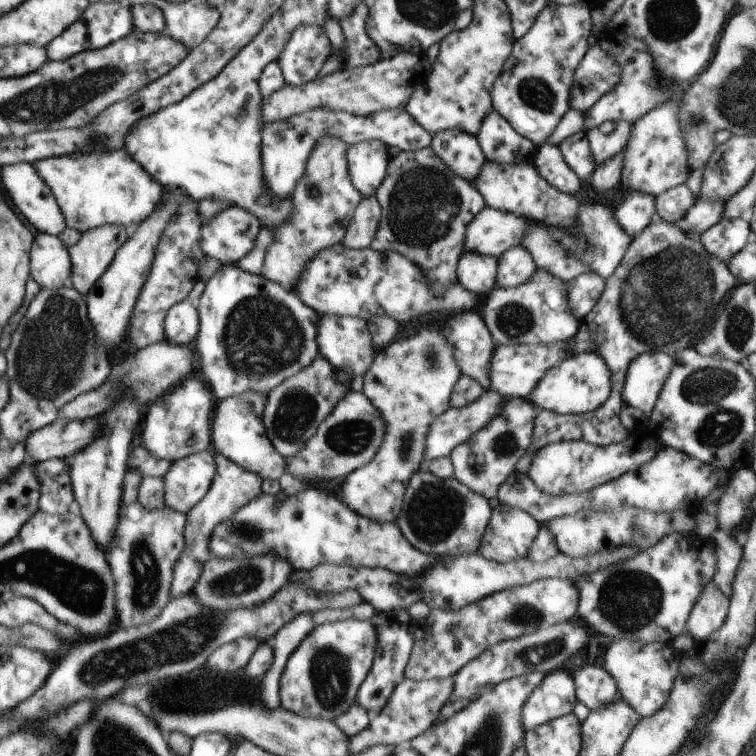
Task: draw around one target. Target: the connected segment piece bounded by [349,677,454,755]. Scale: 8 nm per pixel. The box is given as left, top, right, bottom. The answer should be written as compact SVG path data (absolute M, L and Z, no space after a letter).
M453 677L420 682L405 678L394 689L384 708L372 715L368 728L349 737L349 754L358 754L366 748L378 745L401 747L410 744L413 738L424 734L428 727L434 723L434 720L438 718L440 708L450 700L452 686L454 686Z

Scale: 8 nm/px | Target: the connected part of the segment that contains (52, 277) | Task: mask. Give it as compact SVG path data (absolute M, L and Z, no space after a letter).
M38 231L33 246L33 278L44 289L57 290L71 284L72 255L59 235Z

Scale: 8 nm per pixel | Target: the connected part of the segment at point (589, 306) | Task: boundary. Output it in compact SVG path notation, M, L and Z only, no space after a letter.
M588 272L567 282L570 284L570 304L574 304L574 312L578 312L579 321L600 302L606 286L602 278L596 272Z

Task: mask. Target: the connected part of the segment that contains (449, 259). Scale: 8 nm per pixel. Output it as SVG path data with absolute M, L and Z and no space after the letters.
M426 147L418 150L412 151L397 151L397 155L394 156L394 160L390 160L388 166L388 174L385 176L384 182L381 184L381 187L377 190L377 195L375 196L378 199L378 202L381 206L381 214L380 216L380 226L378 226L378 232L376 232L376 236L374 237L374 242L370 244L370 247L374 252L400 252L402 256L408 257L410 256L410 260L414 261L414 264L420 264L422 266L422 270L434 280L434 286L438 284L438 290L444 292L446 288L450 288L450 286L454 286L458 284L458 274L457 267L460 262L461 255L464 254L465 251L465 235L468 234L468 227L472 225L473 220L476 218L478 214L488 204L486 204L485 198L482 196L481 192L478 192L478 189L471 183L470 181L464 180L464 178L459 177L457 174L452 173L452 169L439 157L433 150L433 148Z

